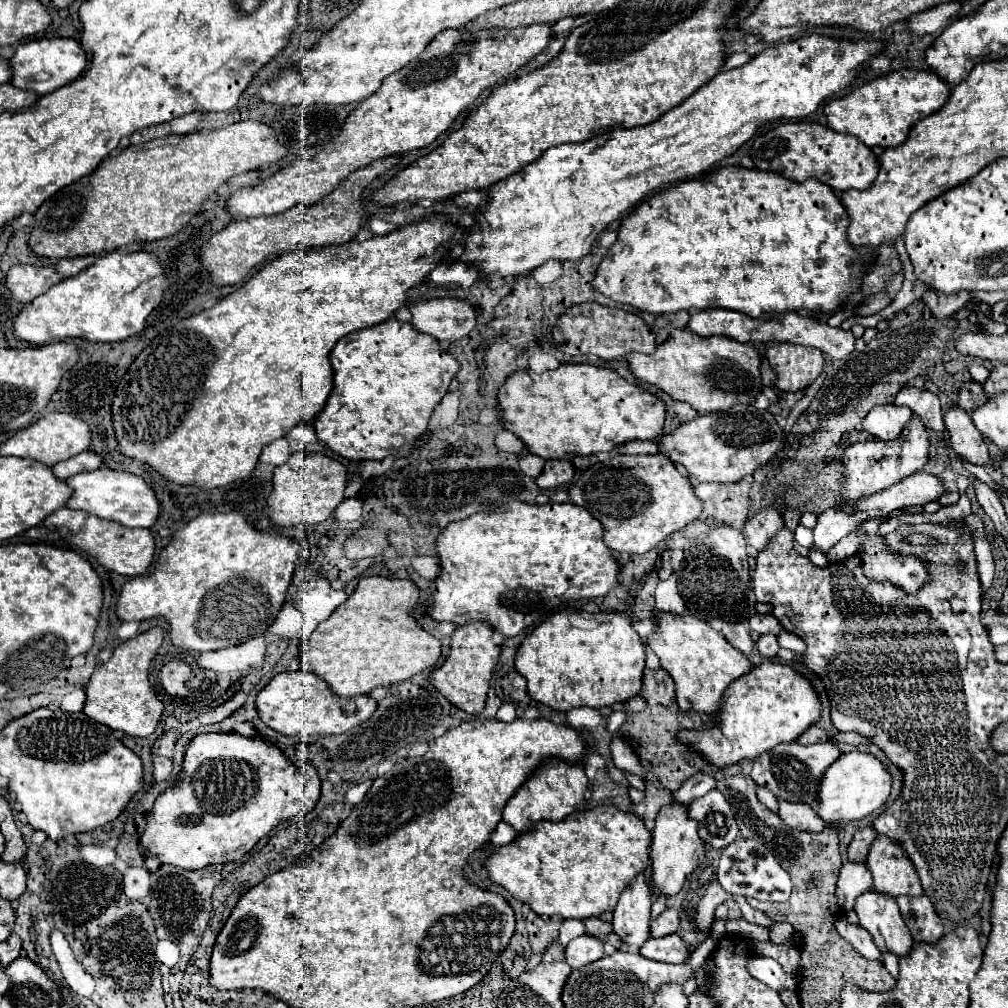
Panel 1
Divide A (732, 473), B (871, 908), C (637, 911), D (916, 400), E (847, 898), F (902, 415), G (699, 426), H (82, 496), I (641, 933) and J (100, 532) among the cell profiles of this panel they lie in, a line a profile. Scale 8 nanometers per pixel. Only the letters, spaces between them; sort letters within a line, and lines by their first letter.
A G
B
C I
D
E
F
H
J

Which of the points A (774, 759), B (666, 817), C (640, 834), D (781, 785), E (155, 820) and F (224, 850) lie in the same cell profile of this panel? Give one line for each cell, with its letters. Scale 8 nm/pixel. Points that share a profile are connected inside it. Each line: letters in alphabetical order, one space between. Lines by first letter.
A D
B
C
E F

